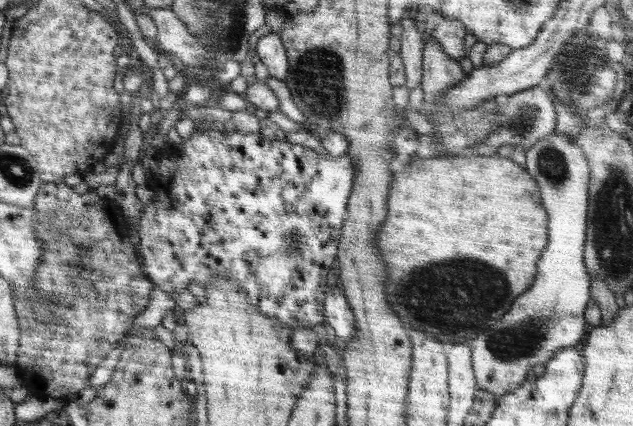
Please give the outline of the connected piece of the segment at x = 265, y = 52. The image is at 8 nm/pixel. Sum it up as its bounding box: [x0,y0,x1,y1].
[253,32,289,81]

